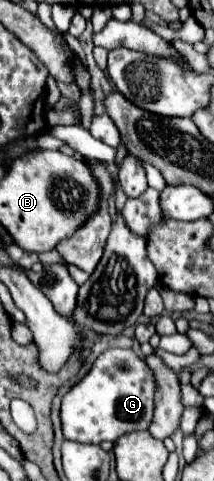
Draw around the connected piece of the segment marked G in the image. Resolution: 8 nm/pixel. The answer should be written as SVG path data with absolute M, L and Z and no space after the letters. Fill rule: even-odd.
M105 349L95 359L91 371L63 397L61 421L65 439L101 443L115 441L123 433L135 429L149 429L155 413L153 389L153 369L149 369L143 359L139 359L131 349ZM119 361L127 363L129 369L121 371L117 367Z

